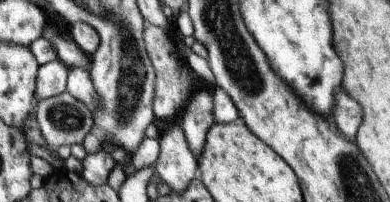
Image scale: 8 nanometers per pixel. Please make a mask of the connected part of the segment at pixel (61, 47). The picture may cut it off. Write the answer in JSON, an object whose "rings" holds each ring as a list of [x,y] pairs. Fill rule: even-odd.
{"rings":[[[48,18],[43,24],[41,37],[45,38],[54,47],[57,59],[61,60],[69,69],[89,69],[91,57],[85,55],[73,40],[65,41]]]}

